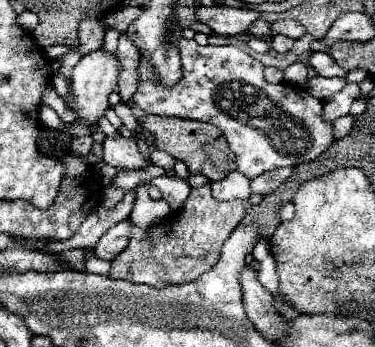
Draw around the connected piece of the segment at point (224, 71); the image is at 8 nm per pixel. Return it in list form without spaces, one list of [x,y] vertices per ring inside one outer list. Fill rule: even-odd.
[[[179,41],[183,83],[171,91],[155,87],[155,71],[147,67],[147,59],[139,63],[139,87],[133,105],[149,115],[179,117],[205,121],[219,127],[237,155],[237,169],[249,179],[279,167],[295,167],[317,159],[333,141],[331,123],[323,123],[323,101],[309,95],[303,87],[291,83],[271,85],[263,77],[263,63],[247,51],[227,47],[201,47],[195,41]]]

